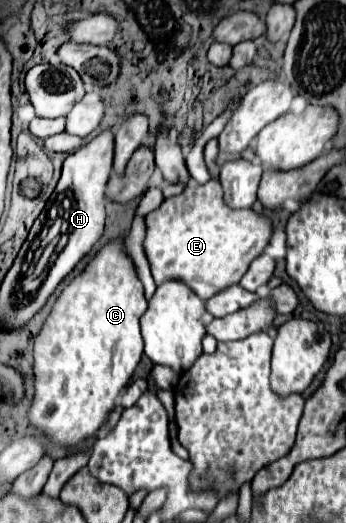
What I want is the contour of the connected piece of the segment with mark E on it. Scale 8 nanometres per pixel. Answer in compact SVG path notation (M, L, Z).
M209 180L207 184L191 184L179 194L165 200L157 210L153 210L145 218L145 256L149 260L151 274L155 284L169 280L185 282L203 302L219 294L221 290L239 282L239 278L247 272L249 264L263 252L271 238L271 224L263 214L255 214L253 210L231 210L223 204L223 190L221 184Z

